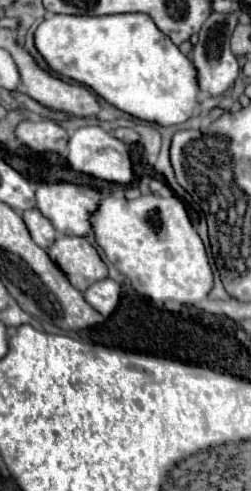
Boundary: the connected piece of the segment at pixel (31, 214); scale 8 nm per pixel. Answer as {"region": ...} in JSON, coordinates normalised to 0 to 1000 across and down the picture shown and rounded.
{"region":[[[151,426],[96,430],[96,434],[88,434],[88,446],[96,446],[96,454],[104,454],[112,470],[120,470],[127,491],[135,491],[151,503],[191,507],[191,503],[223,491],[231,475],[215,470],[207,454],[159,438],[159,430],[151,430]]]}

